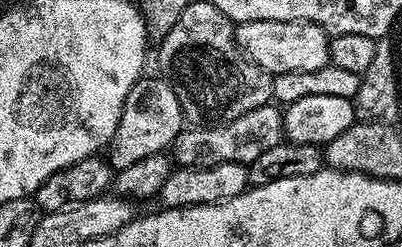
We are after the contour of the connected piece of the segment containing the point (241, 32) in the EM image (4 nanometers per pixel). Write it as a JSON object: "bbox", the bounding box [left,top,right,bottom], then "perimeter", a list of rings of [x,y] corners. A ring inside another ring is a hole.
{"bbox":[235,20,331,76],"perimeter":[[[249,20],[235,27],[235,42],[250,62],[272,76],[281,72],[313,72],[329,65],[331,38],[312,22],[282,22],[281,20]]]}

